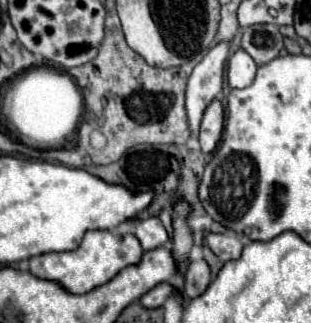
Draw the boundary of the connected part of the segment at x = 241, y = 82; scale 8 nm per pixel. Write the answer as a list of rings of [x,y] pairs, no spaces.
[[[238,50],[228,60],[228,84],[230,84],[230,88],[246,88],[254,80],[256,70],[258,70],[258,66],[250,58],[250,54],[244,50]]]

